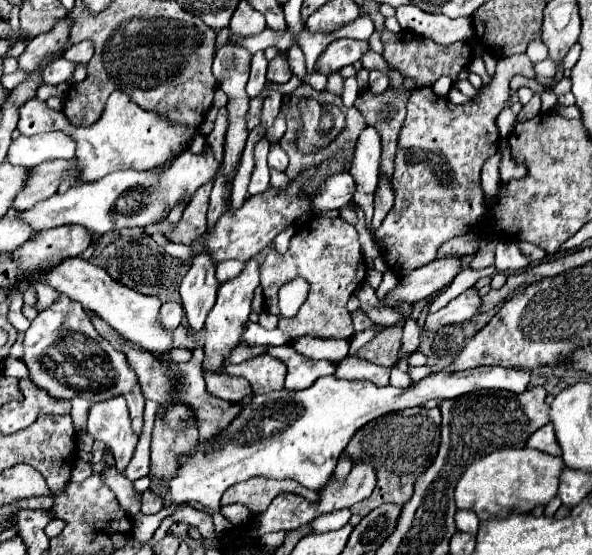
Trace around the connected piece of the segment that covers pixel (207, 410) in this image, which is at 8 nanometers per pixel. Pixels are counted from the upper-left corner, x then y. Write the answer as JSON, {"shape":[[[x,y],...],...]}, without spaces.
{"shape":[[[94,316],[94,328],[116,348],[124,350],[126,352],[126,358],[128,358],[128,364],[132,366],[132,370],[136,372],[138,376],[138,382],[140,382],[140,388],[142,388],[142,394],[144,398],[148,400],[154,400],[158,404],[174,404],[174,402],[182,402],[182,404],[188,404],[190,410],[194,410],[194,418],[196,418],[196,424],[198,424],[198,432],[200,432],[200,442],[206,442],[210,440],[214,434],[218,434],[220,430],[224,430],[240,412],[240,404],[232,404],[232,402],[224,402],[212,394],[208,394],[206,390],[206,384],[204,384],[204,376],[202,376],[202,350],[194,350],[192,352],[192,360],[186,362],[186,364],[174,364],[174,366],[162,366],[160,360],[156,360],[154,356],[150,356],[148,352],[138,352],[134,348],[130,348],[122,336],[112,330],[108,324],[102,322],[102,318]]]}

